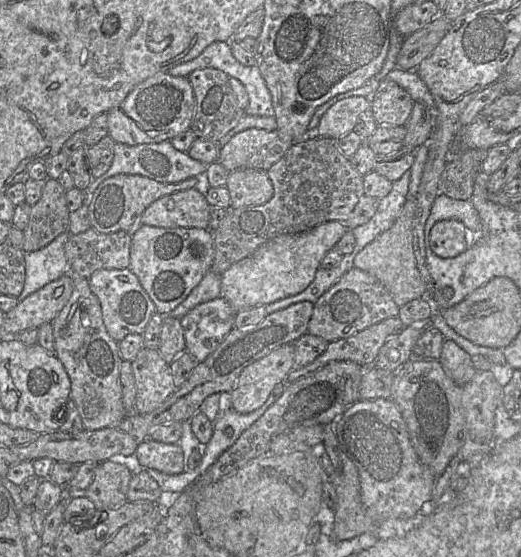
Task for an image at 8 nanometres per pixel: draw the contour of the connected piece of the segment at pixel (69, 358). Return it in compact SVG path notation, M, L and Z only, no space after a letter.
M70 271L68 273L72 277L73 291L67 304L52 321L55 355L69 376L70 399L78 409L84 430L95 431L119 423L128 414L123 406L119 381L122 358L118 351L118 342L113 340L106 330L99 300L91 291L88 278L83 278Z

